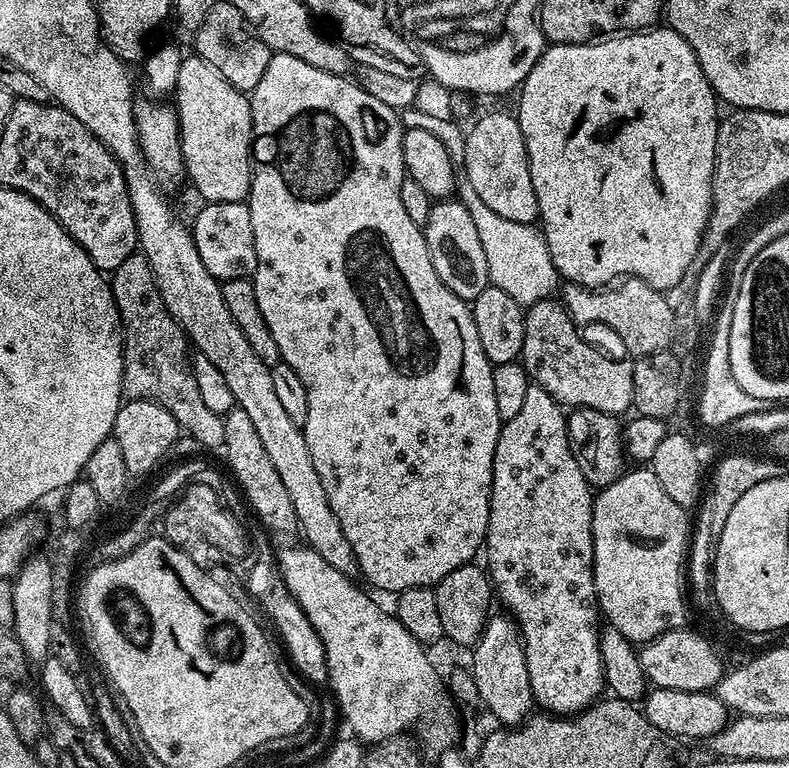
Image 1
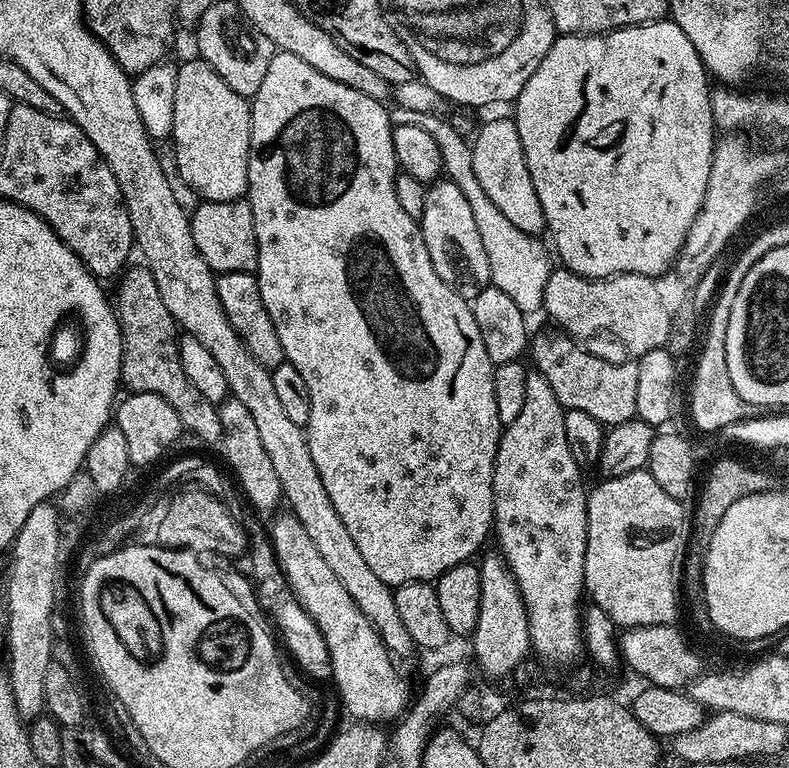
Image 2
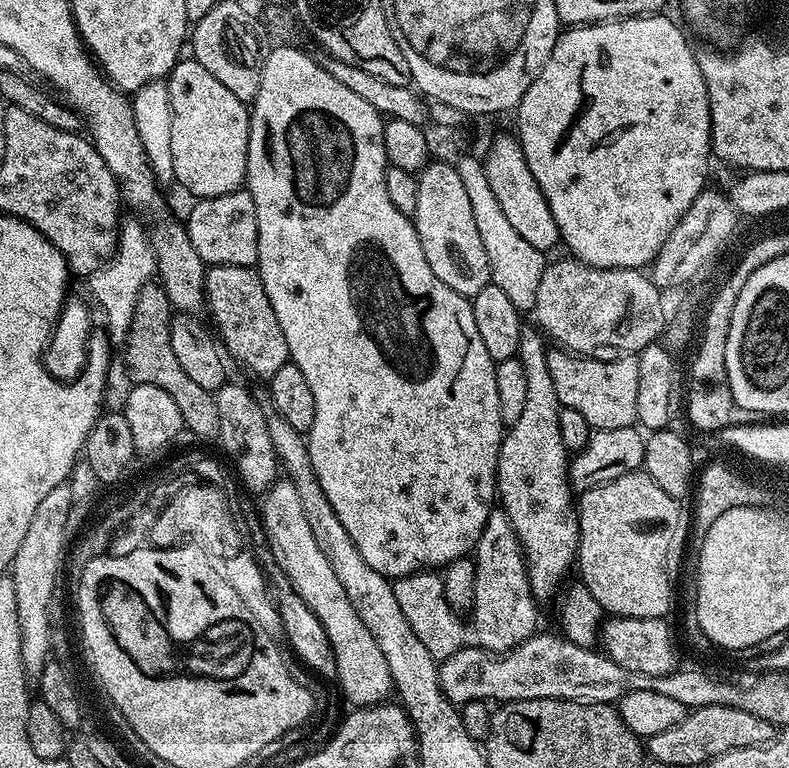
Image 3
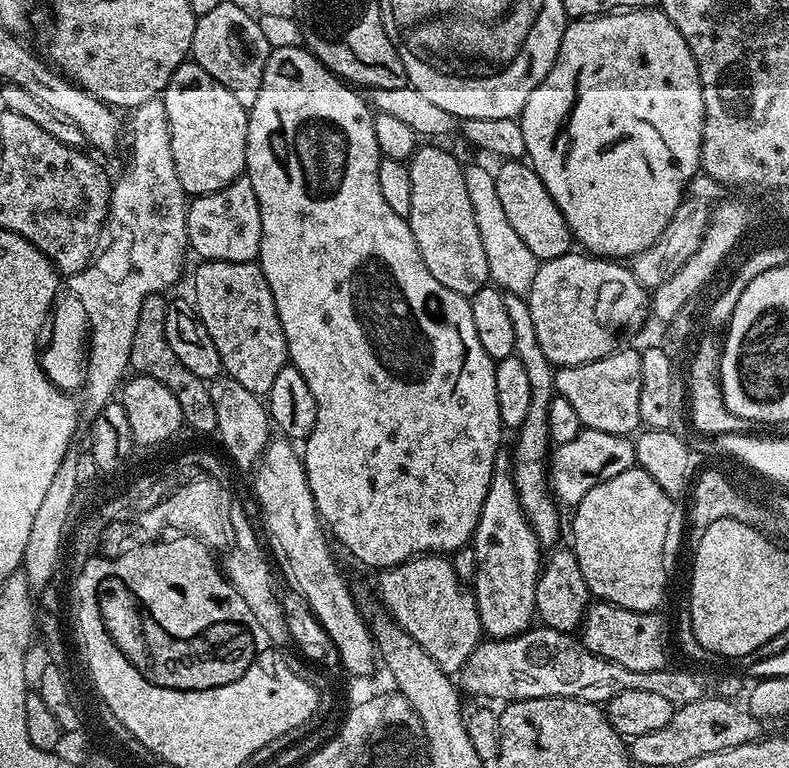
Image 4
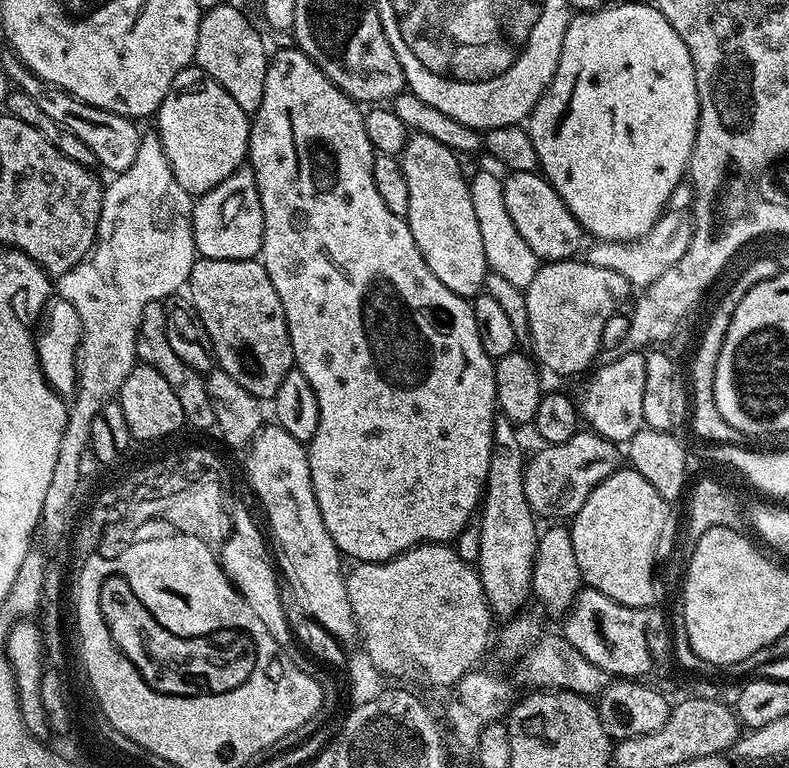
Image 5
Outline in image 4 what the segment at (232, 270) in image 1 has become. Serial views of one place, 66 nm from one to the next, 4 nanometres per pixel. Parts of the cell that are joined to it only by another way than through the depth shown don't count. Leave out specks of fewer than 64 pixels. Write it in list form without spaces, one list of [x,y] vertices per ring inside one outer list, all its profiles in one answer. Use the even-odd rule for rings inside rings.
[[[247,178],[235,180],[217,192],[195,197],[188,206],[188,242],[201,261],[252,262],[260,254],[262,218],[254,186]]]

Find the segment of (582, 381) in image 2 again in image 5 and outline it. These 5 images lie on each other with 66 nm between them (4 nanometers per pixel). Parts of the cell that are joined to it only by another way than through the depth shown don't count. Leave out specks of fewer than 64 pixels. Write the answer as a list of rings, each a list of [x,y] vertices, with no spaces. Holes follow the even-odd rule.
[[[628,350],[623,354],[625,356],[602,365],[600,369],[597,367],[587,377],[589,380],[584,393],[578,396],[578,411],[583,423],[602,438],[613,440],[621,446],[627,445],[628,440],[634,438],[640,428],[645,427],[642,418],[642,394],[646,391],[645,353],[640,350]]]

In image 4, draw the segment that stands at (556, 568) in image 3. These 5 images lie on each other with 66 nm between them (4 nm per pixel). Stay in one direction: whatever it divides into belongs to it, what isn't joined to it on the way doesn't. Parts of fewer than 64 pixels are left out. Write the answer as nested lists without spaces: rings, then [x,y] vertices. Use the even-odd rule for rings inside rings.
[[[513,292],[505,295],[506,311],[510,314],[510,322],[514,326],[515,356],[526,366],[526,374],[530,381],[530,411],[526,414],[526,422],[515,433],[516,449],[511,449],[512,477],[518,490],[518,498],[522,502],[522,510],[530,522],[541,545],[552,546],[560,536],[560,512],[558,501],[552,495],[550,487],[550,441],[548,438],[548,411],[556,390],[556,368],[542,354],[542,346],[538,342],[538,333],[534,330],[534,321],[530,315],[527,299]]]

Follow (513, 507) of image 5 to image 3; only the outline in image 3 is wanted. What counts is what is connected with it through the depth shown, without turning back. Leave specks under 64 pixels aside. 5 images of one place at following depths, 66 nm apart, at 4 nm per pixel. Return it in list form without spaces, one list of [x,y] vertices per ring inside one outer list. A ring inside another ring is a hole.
[[[493,510],[490,518],[486,518],[486,526],[482,526],[482,534],[478,538],[476,547],[474,549],[474,559],[476,561],[476,573],[474,574],[474,602],[470,609],[470,617],[472,616],[472,624],[470,620],[470,628],[476,631],[475,643],[481,648],[485,648],[487,652],[494,652],[497,654],[507,654],[510,649],[517,648],[523,640],[529,640],[531,636],[537,635],[538,628],[536,628],[536,607],[538,601],[536,596],[530,590],[530,578],[528,577],[528,564],[524,561],[524,551],[520,548],[518,538],[514,534],[514,526],[510,526],[510,518],[503,512],[503,510]]]

